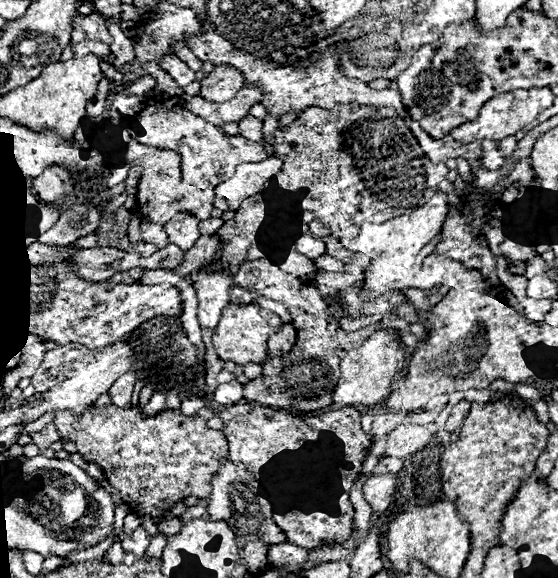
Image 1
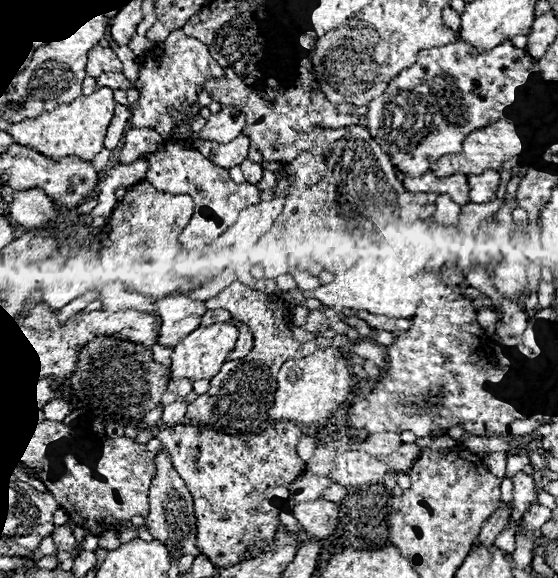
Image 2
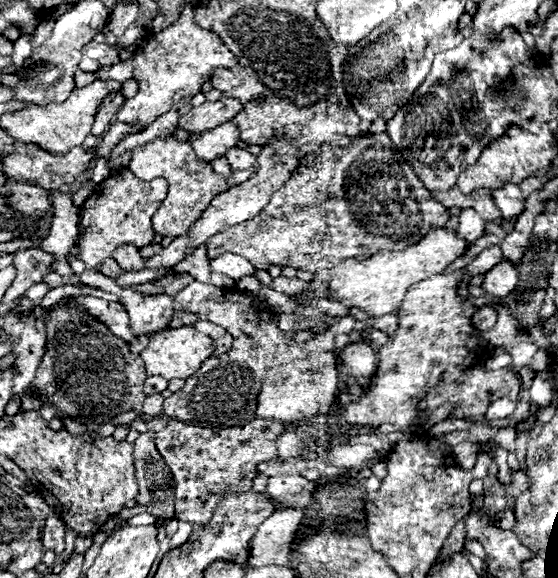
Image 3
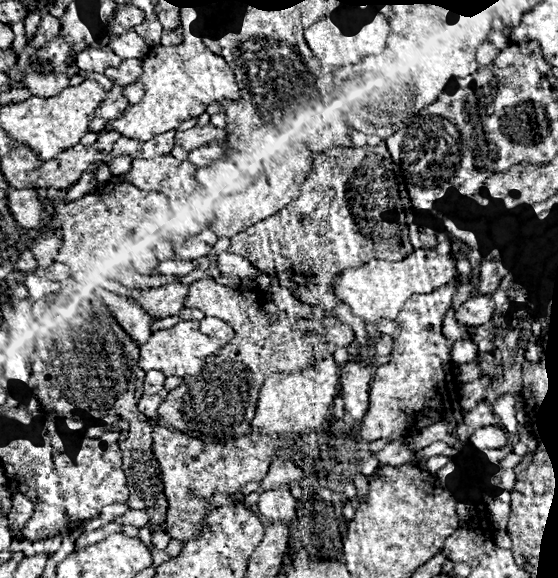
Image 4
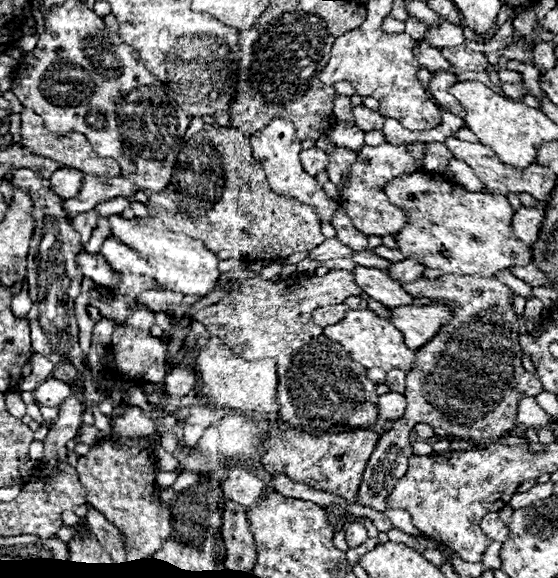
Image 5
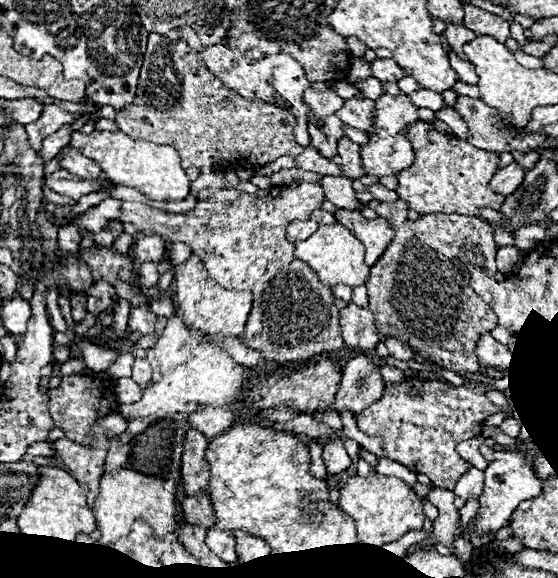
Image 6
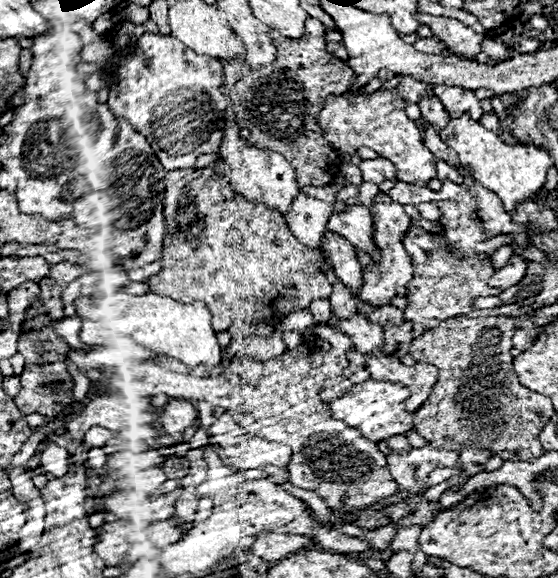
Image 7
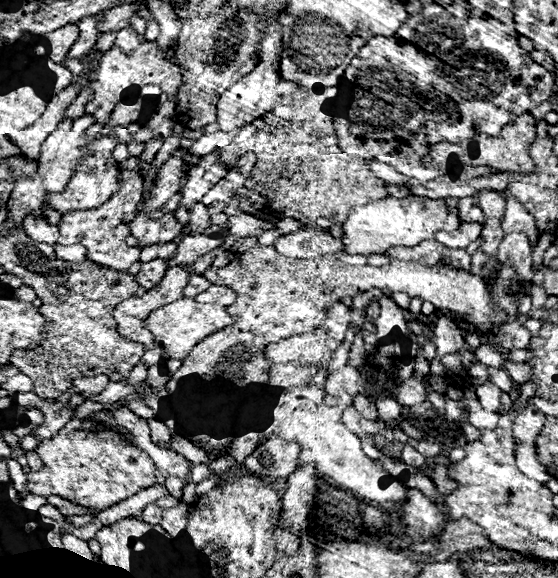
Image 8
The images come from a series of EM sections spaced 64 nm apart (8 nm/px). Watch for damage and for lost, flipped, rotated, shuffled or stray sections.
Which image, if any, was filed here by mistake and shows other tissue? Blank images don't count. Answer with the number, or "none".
none

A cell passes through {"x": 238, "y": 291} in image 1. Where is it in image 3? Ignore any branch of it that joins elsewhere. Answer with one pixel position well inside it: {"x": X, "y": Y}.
{"x": 180, "y": 319}

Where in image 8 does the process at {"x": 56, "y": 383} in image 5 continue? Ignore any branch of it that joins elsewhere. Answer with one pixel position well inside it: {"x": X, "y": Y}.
{"x": 490, "y": 397}

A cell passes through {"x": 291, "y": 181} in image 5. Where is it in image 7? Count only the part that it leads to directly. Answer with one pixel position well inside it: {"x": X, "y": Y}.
{"x": 264, "y": 177}

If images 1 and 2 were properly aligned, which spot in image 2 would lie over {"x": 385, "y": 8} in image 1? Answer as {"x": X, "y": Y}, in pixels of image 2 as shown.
{"x": 363, "y": 31}

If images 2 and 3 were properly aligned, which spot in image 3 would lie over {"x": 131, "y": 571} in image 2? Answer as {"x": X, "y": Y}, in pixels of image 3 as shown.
{"x": 118, "y": 559}

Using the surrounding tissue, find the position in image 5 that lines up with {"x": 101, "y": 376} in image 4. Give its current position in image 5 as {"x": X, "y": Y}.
{"x": 448, "y": 389}

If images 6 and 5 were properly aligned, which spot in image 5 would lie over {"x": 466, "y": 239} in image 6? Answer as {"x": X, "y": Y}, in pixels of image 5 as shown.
{"x": 488, "y": 298}

